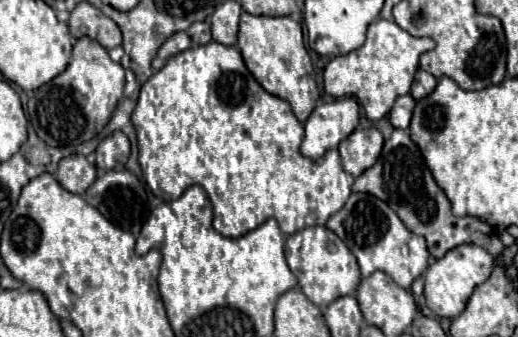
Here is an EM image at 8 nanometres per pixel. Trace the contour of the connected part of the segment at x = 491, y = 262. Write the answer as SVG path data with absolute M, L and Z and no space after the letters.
M463 244L463 246L457 246L453 250L449 250L443 258L439 258L435 264L431 264L427 274L425 274L425 300L427 300L427 306L439 318L459 316L465 310L467 300L473 294L475 286L485 282L495 266L497 266L497 260L479 246Z

